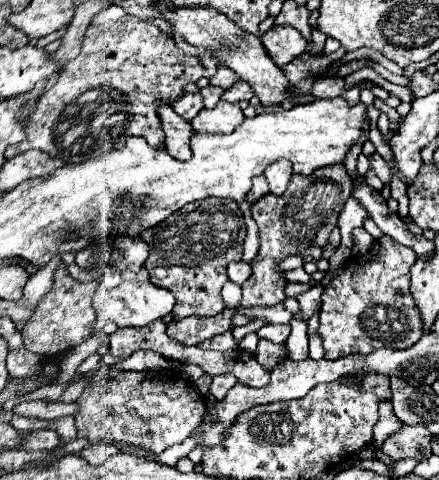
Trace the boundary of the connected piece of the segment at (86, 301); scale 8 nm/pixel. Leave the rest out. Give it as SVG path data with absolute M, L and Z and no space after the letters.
M60 266L54 276L54 288L42 298L34 316L24 324L22 336L26 348L36 354L54 356L82 344L90 336L96 322L96 312L92 306L96 288L98 282L78 282L66 272L64 266Z

